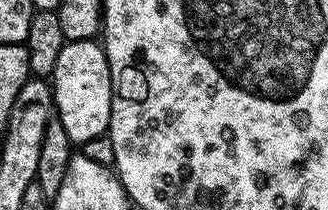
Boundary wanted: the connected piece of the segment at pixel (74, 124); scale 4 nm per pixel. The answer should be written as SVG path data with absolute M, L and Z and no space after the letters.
M94 39L66 41L60 49L52 76L52 107L70 142L81 145L110 130L112 77L105 46Z

